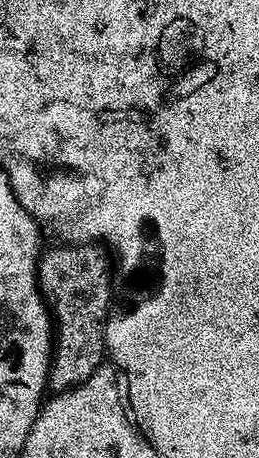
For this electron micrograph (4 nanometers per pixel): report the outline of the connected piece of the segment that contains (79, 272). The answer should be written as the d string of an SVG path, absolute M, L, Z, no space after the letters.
M70 242L58 247L62 248L41 253L38 261L38 291L52 313L52 324L56 329L49 383L53 387L55 384L55 389L65 390L83 384L103 363L106 352L104 325L112 308L112 260L107 249L94 242Z

